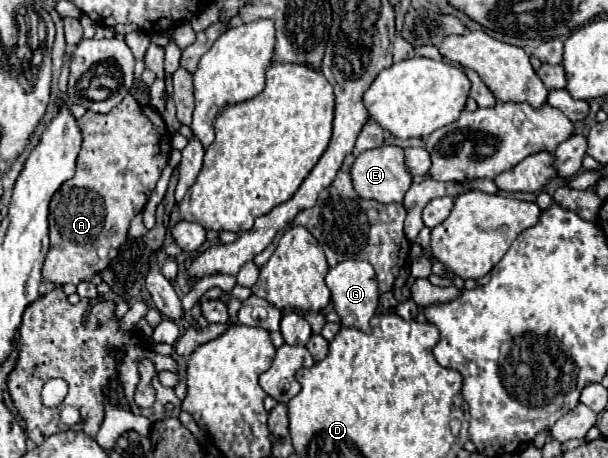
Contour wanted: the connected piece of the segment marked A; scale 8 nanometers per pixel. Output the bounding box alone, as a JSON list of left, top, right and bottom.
[41,95,171,285]

